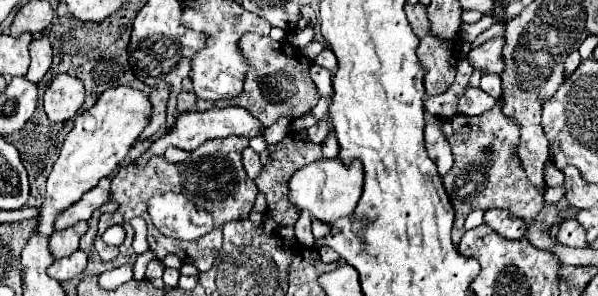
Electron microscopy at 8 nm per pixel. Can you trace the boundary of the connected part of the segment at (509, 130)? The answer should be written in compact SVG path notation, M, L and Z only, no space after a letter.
M497 101L491 111L485 111L479 117L467 117L467 115L455 115L451 125L455 131L455 137L449 137L451 151L455 149L455 165L451 171L443 177L443 185L447 193L451 195L451 203L455 207L455 223L453 223L453 243L459 245L465 227L465 217L475 209L507 209L515 217L531 223L535 217L543 211L545 199L543 189L537 189L529 179L515 157L515 147L519 145L519 123L515 123L513 117L507 117L503 113L503 103Z

